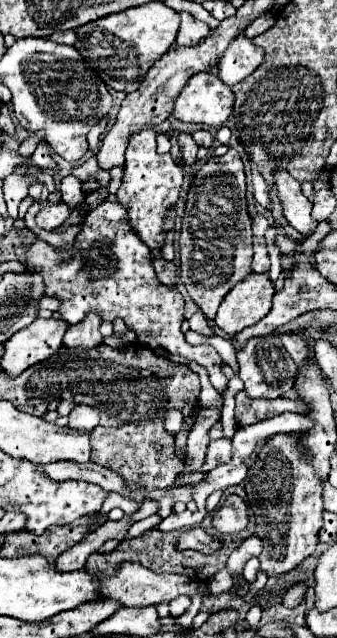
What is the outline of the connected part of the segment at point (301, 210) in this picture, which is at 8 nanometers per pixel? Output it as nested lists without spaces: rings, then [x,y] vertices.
[[[284,169],[276,171],[276,187],[278,187],[278,197],[282,201],[284,207],[284,215],[288,219],[288,223],[302,235],[308,237],[316,231],[318,221],[314,221],[312,217],[312,203],[302,195],[300,183],[290,177],[290,173],[286,173]]]

